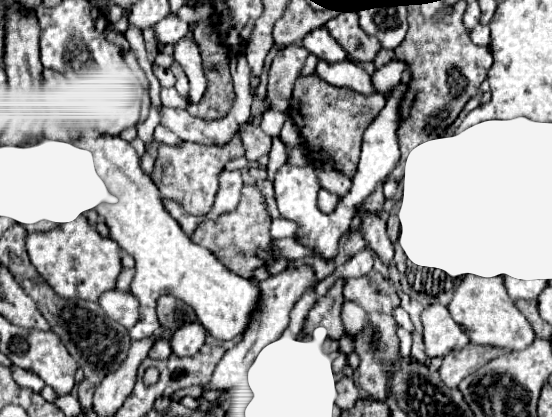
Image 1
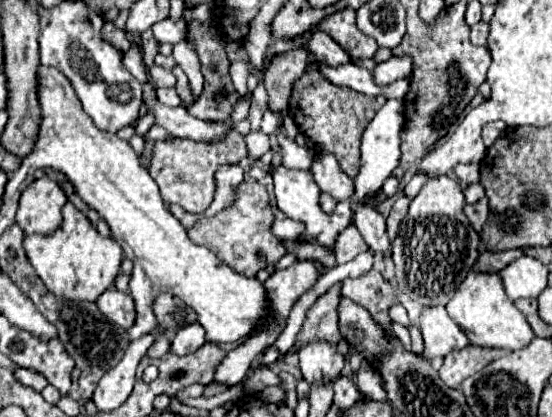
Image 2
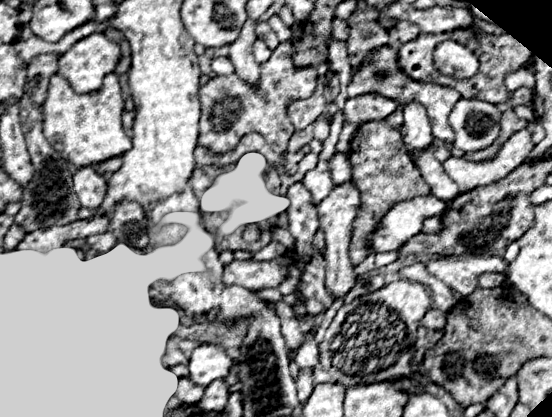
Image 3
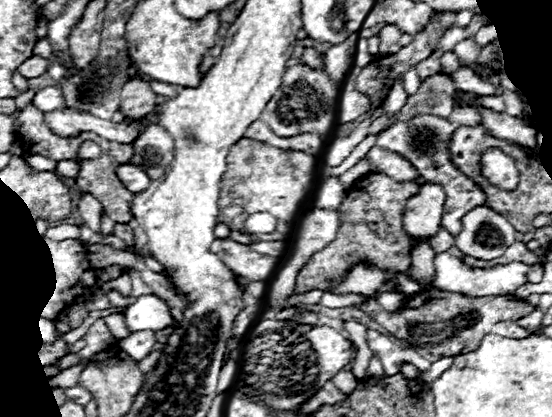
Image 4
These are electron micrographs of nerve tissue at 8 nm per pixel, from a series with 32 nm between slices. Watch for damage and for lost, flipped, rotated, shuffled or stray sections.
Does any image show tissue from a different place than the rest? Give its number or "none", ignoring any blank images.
none

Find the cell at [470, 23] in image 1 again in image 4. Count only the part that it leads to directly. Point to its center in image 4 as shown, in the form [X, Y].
[534, 319]

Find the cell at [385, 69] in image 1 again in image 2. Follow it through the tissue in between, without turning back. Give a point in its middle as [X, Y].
[396, 68]

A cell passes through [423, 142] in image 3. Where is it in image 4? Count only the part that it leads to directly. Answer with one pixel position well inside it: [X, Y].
[421, 220]

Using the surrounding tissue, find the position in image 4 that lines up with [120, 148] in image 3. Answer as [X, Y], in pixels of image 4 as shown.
[187, 81]

